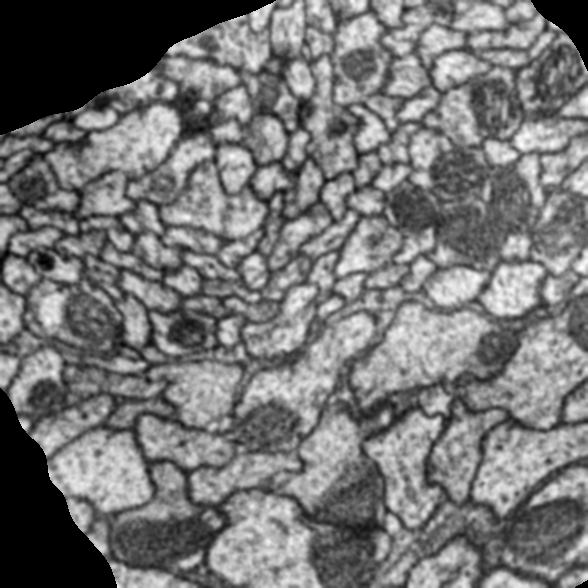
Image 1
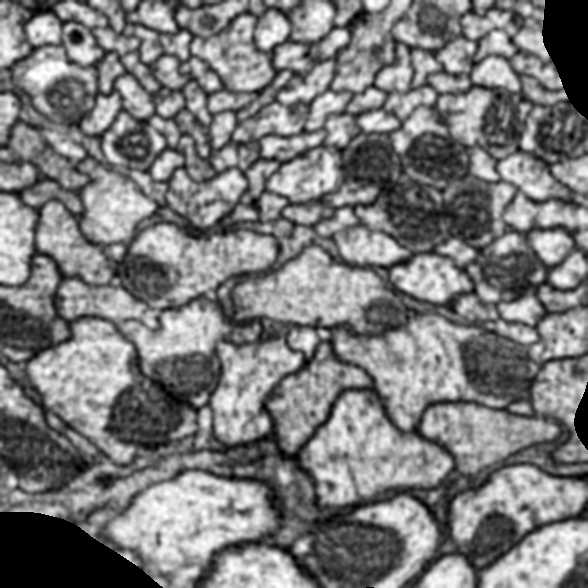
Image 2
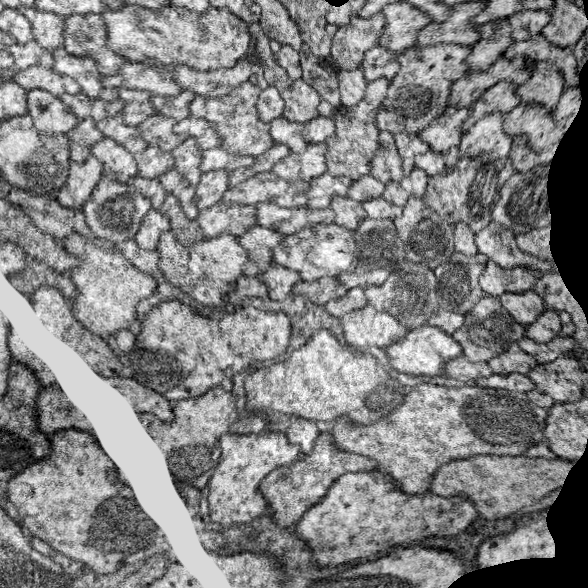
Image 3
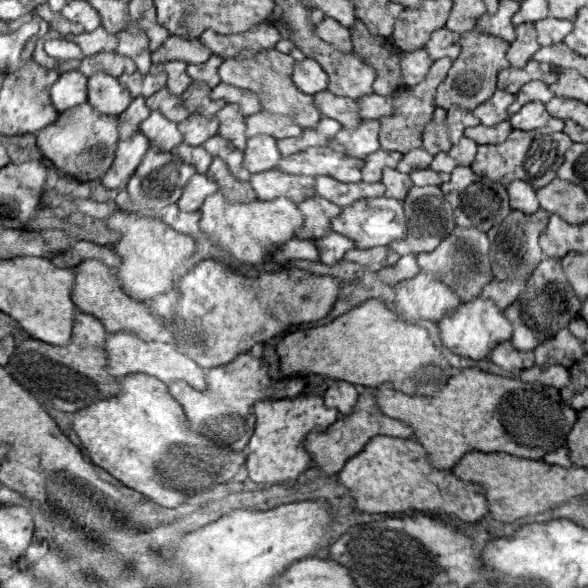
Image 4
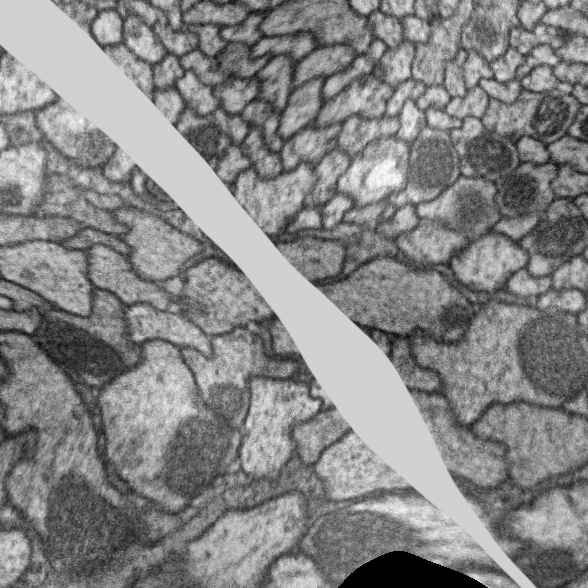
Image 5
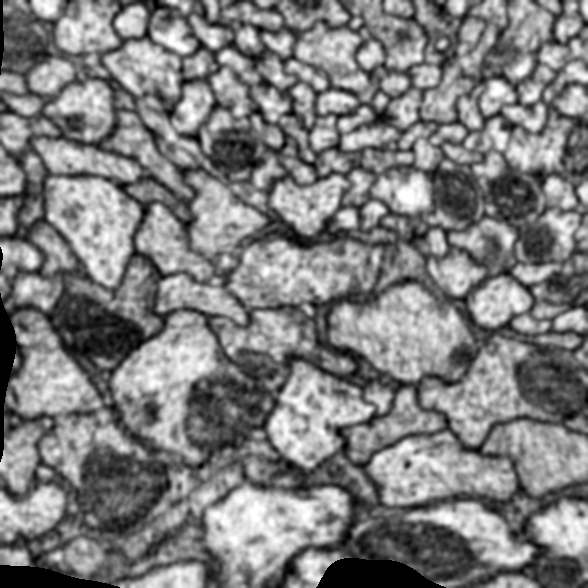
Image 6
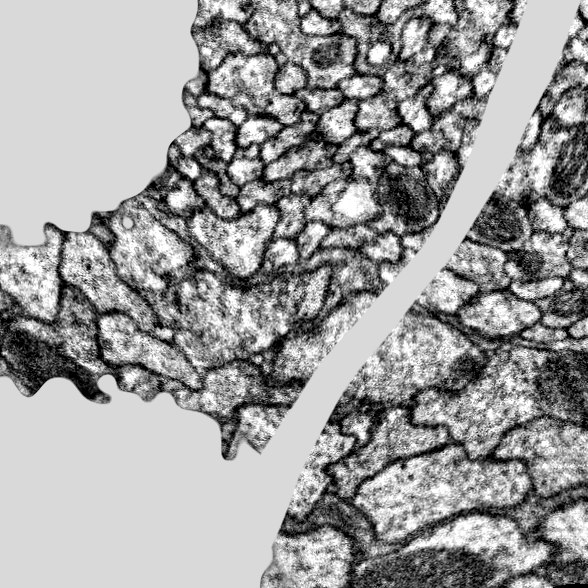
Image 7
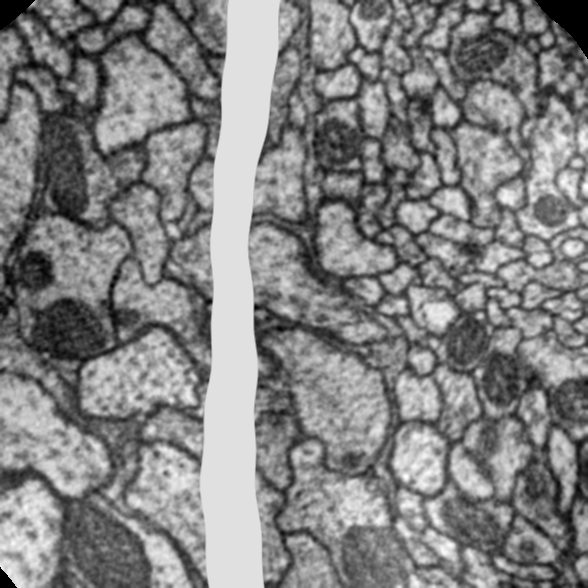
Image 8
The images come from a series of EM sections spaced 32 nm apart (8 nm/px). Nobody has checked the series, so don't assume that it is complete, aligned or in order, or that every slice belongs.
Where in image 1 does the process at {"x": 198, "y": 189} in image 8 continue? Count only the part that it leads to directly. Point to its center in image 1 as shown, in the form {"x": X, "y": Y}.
{"x": 202, "y": 391}

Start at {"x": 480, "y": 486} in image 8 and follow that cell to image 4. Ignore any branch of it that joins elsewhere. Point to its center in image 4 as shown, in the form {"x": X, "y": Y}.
{"x": 503, "y": 294}

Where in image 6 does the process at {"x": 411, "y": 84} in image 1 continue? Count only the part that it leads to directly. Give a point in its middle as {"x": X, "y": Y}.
{"x": 530, "y": 91}

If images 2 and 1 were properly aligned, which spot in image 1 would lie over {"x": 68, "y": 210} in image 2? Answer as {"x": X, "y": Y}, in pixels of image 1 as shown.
{"x": 164, "y": 415}

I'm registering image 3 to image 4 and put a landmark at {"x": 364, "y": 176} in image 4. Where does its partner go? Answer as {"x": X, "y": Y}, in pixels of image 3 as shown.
{"x": 310, "y": 200}

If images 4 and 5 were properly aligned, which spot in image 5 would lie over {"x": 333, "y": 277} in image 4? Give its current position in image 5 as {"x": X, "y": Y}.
{"x": 335, "y": 241}

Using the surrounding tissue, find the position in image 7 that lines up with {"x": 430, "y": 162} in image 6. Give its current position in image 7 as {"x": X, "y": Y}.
{"x": 373, "y": 169}

